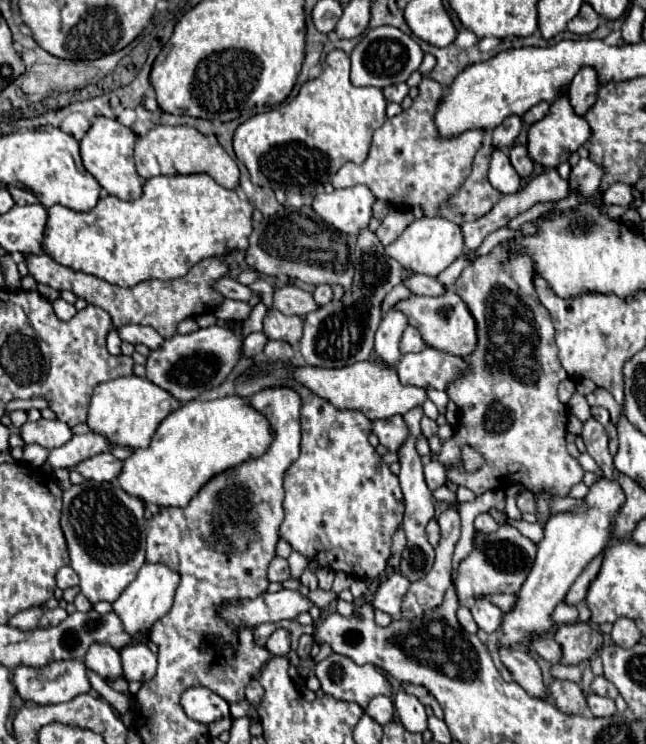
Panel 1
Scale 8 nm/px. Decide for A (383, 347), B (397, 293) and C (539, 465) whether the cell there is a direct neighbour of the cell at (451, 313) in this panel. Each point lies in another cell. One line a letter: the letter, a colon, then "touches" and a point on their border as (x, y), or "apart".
A: touches (403, 313)
B: touches (400, 300)
C: touches (473, 319)

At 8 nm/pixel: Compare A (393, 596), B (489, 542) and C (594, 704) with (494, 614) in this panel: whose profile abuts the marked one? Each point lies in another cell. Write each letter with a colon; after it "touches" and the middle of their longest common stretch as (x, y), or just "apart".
A: apart
B: touches (474, 597)
C: apart

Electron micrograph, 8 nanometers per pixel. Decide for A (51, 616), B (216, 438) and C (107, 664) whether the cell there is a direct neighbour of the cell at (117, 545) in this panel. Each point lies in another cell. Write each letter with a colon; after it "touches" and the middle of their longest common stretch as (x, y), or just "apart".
A: apart
B: touches (128, 493)
C: apart

